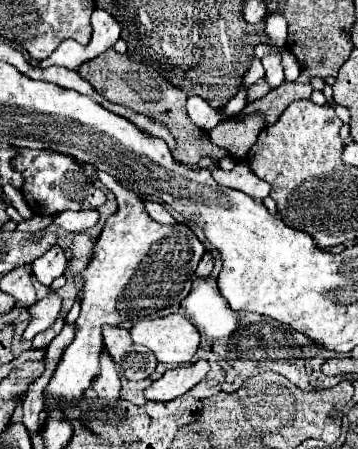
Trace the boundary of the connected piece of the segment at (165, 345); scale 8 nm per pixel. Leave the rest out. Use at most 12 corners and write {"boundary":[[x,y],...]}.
{"boundary":[[180,314],[142,320],[130,334],[158,362],[192,362],[196,326]]}

